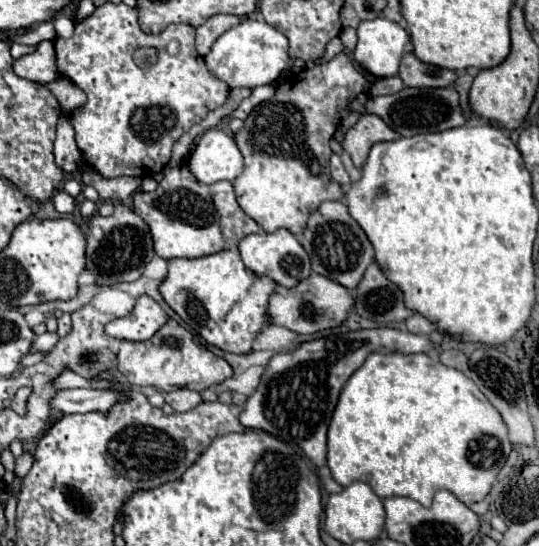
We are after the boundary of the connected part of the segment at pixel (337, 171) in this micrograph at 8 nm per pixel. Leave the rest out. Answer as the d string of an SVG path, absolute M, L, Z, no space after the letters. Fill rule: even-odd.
M332 155L330 165L332 165L332 177L334 177L342 187L348 187L348 185L350 185L350 177L348 177L348 173L346 173L346 169L344 169L344 165L342 165L342 161L340 161L338 155Z

